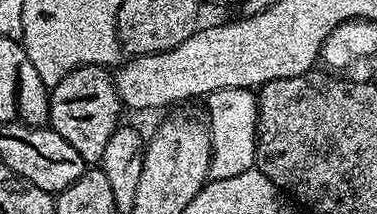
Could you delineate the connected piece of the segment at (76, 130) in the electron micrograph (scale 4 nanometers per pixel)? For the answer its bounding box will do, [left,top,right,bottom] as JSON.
[48,67,123,165]

